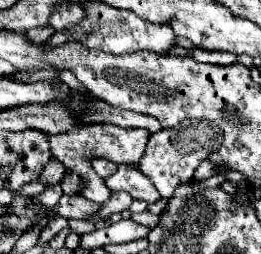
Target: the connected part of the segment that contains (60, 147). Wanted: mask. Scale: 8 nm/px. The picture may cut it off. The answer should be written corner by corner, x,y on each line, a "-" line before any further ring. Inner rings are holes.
93,123
93,125
73,127
59,135
47,135
47,139
49,139
51,153
55,155
55,159
59,159
67,167
67,171
77,171
80,176
84,177
83,197
102,204
109,200
111,191
105,186
103,179
92,169
91,159
105,157
113,163
139,163
139,159
145,153
149,135
151,133
147,129
123,129
123,127
117,127
111,123

